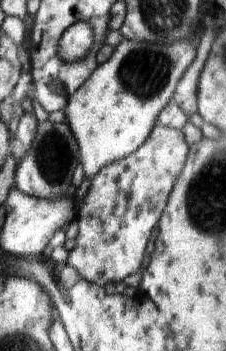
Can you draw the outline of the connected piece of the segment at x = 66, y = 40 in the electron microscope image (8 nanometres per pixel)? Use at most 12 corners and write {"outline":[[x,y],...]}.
{"outline":[[69,25],[59,40],[61,60],[75,64],[93,46],[91,26]]}

